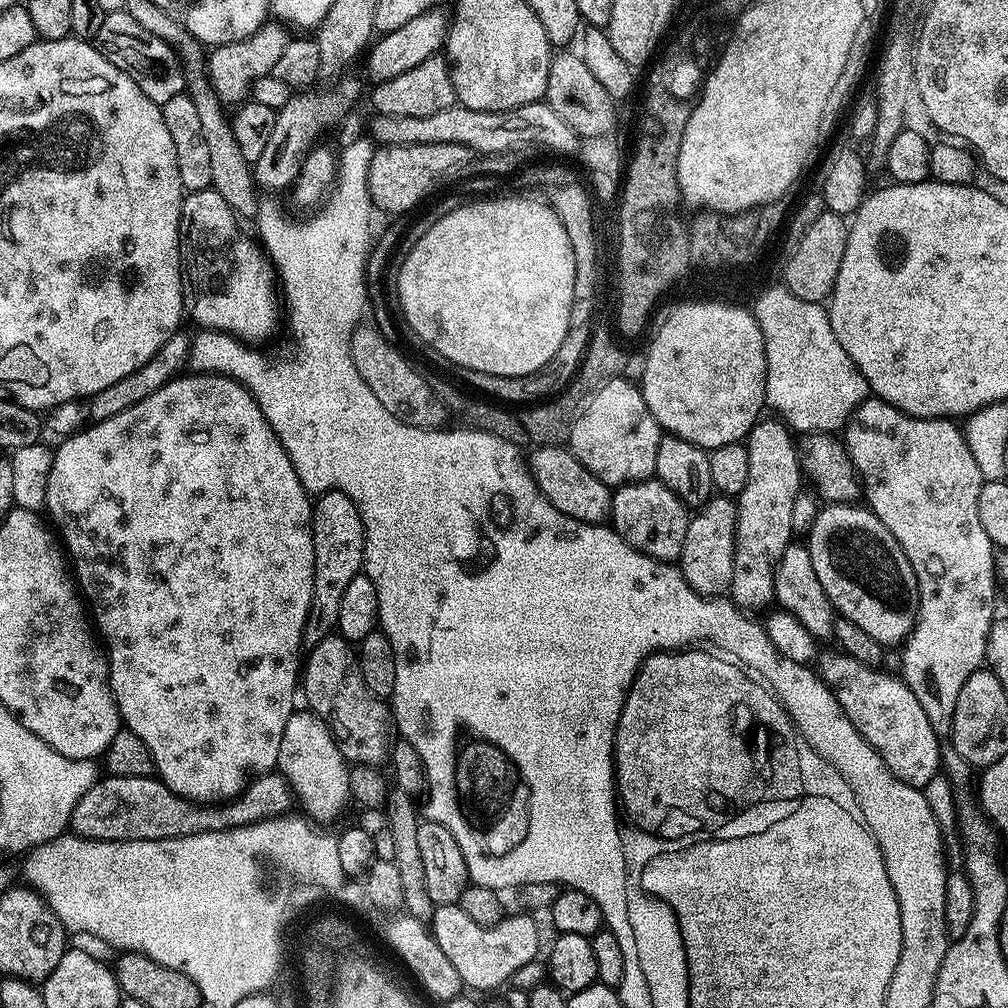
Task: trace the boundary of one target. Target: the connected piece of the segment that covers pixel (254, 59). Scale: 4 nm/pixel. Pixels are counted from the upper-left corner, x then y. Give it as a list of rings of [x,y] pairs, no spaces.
[[[268,22],[254,34],[238,42],[217,44],[207,53],[206,75],[217,99],[228,106],[236,106],[249,99],[256,80],[270,76],[274,70],[274,62],[278,62],[282,50],[286,50],[290,38],[283,31],[285,32],[285,29],[277,23]]]

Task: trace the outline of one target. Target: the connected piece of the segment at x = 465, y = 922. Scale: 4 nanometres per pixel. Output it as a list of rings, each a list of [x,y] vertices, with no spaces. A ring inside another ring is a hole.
[[[441,904],[435,907],[430,930],[467,989],[492,990],[503,983],[505,985],[519,967],[539,957],[537,919],[529,913],[517,913],[503,917],[492,926],[482,926],[474,922],[459,904]]]

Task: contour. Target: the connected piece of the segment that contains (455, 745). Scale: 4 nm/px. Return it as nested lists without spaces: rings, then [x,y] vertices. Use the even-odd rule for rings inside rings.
[[[456,724],[456,728],[452,728],[452,800],[456,800],[456,812],[460,812],[464,828],[468,828],[472,836],[480,836],[480,848],[484,848],[488,860],[504,860],[504,854],[512,856],[512,852],[532,836],[532,816],[536,816],[536,812],[532,812],[532,784],[528,784],[524,768],[516,764],[516,756],[512,756],[508,748],[500,748],[496,740],[480,736],[480,732],[468,728],[468,724]]]

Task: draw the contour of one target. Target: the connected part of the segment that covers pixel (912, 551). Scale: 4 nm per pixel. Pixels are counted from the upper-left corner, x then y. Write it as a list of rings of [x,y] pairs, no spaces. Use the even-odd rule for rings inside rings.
[[[879,398],[863,400],[852,411],[852,416],[842,429],[842,443],[848,450],[856,468],[856,475],[862,485],[862,496],[865,496],[866,507],[894,534],[898,546],[902,546],[902,554],[910,562],[914,570],[914,578],[918,582],[918,602],[916,603],[916,624],[909,630],[907,638],[903,640],[900,652],[899,675],[906,686],[918,698],[922,710],[926,710],[926,718],[930,718],[930,726],[936,731],[936,735],[944,738],[952,731],[952,719],[954,718],[954,706],[958,706],[958,694],[962,694],[962,686],[966,686],[966,680],[970,674],[974,674],[985,663],[988,654],[988,636],[992,632],[996,612],[996,580],[998,581],[998,556],[994,551],[994,545],[982,527],[982,521],[978,518],[978,494],[982,494],[982,486],[986,483],[982,478],[982,470],[978,468],[978,462],[974,460],[974,454],[970,452],[970,446],[964,437],[963,427],[955,419],[941,418],[939,420],[927,420],[906,414],[894,406],[887,404]]]

